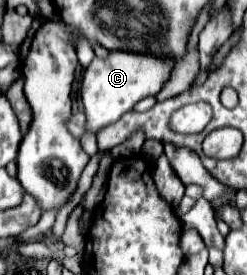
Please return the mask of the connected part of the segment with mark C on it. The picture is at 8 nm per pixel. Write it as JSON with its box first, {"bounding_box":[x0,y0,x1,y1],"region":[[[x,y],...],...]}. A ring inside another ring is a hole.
{"bounding_box":[83,51,175,133],"region":[[[109,51],[109,55],[103,59],[95,57],[83,75],[83,107],[87,115],[87,131],[97,133],[101,127],[131,111],[137,101],[149,95],[157,95],[169,81],[173,65],[175,63],[167,61],[165,57],[127,51]]]}

